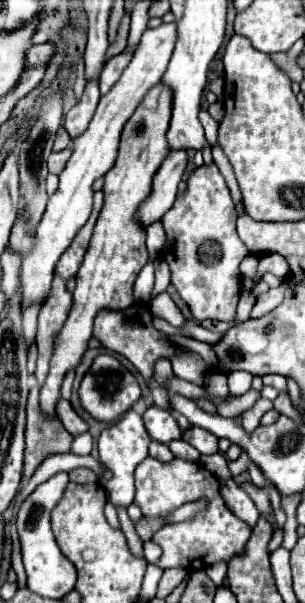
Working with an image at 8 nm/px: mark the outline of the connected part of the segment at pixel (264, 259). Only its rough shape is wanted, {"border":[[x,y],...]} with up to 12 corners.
{"border":[[279,253],[259,257],[255,281],[265,273],[279,279],[289,275],[289,265]]}

